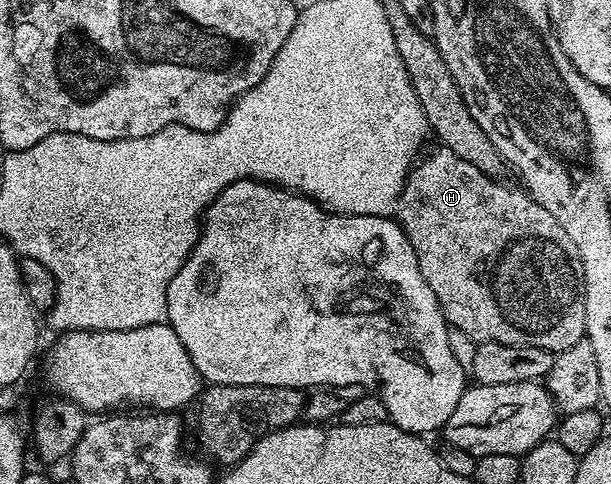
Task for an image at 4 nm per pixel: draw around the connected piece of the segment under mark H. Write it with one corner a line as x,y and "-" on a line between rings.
446,149
438,150
430,159
422,158
409,172
401,190
401,196
397,199
395,218
401,224
407,241
411,241
411,249
415,249
415,261
419,261
419,273
423,273
423,281
431,285
431,293
435,293
441,312
445,314
445,322
455,329
463,329
463,333
467,333
467,337
474,339
477,344
502,343
516,347
538,347
554,353
563,352
571,345
575,345
575,341
583,338
585,330
585,300
581,297
577,297
577,300
565,299
563,256
557,255
554,259
549,255
543,256
542,259
537,256
537,215
539,216
537,202
520,186
508,187
500,178
493,178
481,172
475,165
466,163
455,153

